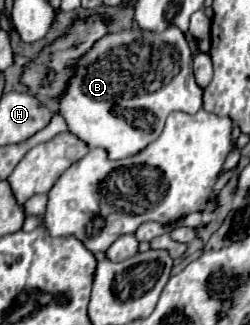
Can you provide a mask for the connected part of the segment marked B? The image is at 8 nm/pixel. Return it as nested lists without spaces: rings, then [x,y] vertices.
[[[168,27],[162,33],[122,31],[100,39],[82,59],[76,61],[76,73],[58,107],[68,123],[68,131],[80,137],[90,149],[104,149],[108,159],[126,159],[146,149],[162,133],[164,121],[172,111],[196,113],[202,109],[202,93],[192,71],[192,51],[178,27]]]

